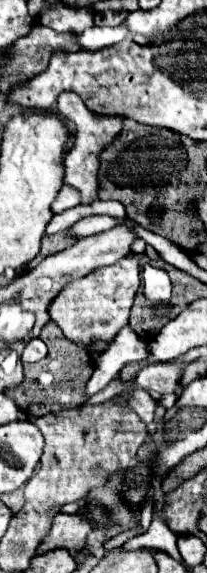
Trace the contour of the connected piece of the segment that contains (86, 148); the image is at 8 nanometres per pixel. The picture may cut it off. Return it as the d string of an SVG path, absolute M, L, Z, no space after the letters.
M64 92L58 96L56 108L62 116L66 116L72 124L72 128L76 130L76 140L74 140L74 148L66 154L64 166L66 166L66 174L64 174L64 182L74 186L80 192L82 202L80 204L92 204L98 198L98 188L100 188L100 180L98 180L98 172L100 172L100 154L104 152L106 146L110 146L122 130L124 124L124 116L100 116L94 114L92 110L88 110L88 106L84 106L82 98L78 98L74 92Z

